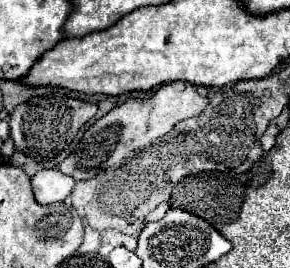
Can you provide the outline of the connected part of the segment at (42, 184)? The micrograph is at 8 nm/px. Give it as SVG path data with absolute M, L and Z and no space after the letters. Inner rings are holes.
M44 168L32 176L32 190L38 204L62 202L72 192L74 184L74 178L62 174L58 168Z

